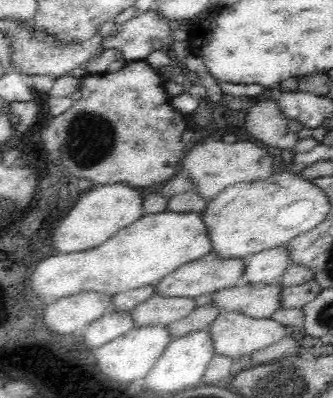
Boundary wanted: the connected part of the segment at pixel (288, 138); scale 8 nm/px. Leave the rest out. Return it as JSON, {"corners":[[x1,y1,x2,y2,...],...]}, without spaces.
{"corners":[[267,100,258,102,255,107,248,109,245,117,245,126,247,132,252,138,266,143,268,147,274,147,274,149,289,149,294,150,298,136,294,132,290,132,288,129,287,119,282,116,280,108,278,108,278,100]]}

